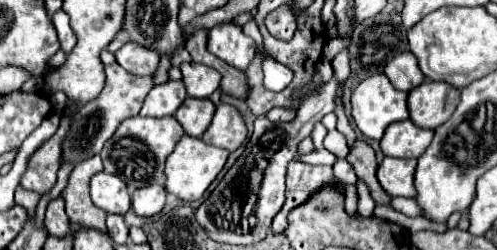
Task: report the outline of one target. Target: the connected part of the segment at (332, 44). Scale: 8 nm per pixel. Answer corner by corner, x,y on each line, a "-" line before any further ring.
344,37
341,39
330,39
328,40
322,51
322,56
326,58
327,60
332,60
332,57
336,55
336,51
342,51
344,47
348,47
351,43
351,38
350,37

